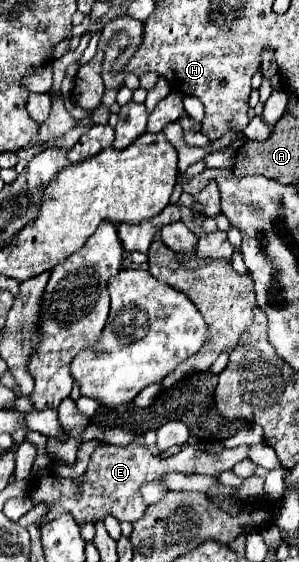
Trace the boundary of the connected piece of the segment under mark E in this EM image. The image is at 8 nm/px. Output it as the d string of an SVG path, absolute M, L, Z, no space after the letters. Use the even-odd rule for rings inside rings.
M134 442L128 446L98 444L90 456L90 464L84 474L84 484L72 484L70 478L46 474L30 484L30 496L34 498L34 504L44 500L50 506L50 512L38 524L46 524L48 520L62 516L64 512L70 512L78 524L104 520L108 514L112 514L120 522L134 522L146 510L146 504L144 500L140 500L140 492L138 492L138 488L144 482L156 480L166 472L184 472L184 474L194 472L194 474L216 476L222 470L230 470L236 462L246 460L248 452L250 452L250 446L238 446L238 448L224 448L222 454L210 456L206 452L196 454L194 446L182 446L178 454L170 458L158 458L158 456L152 456L146 446L134 444Z

